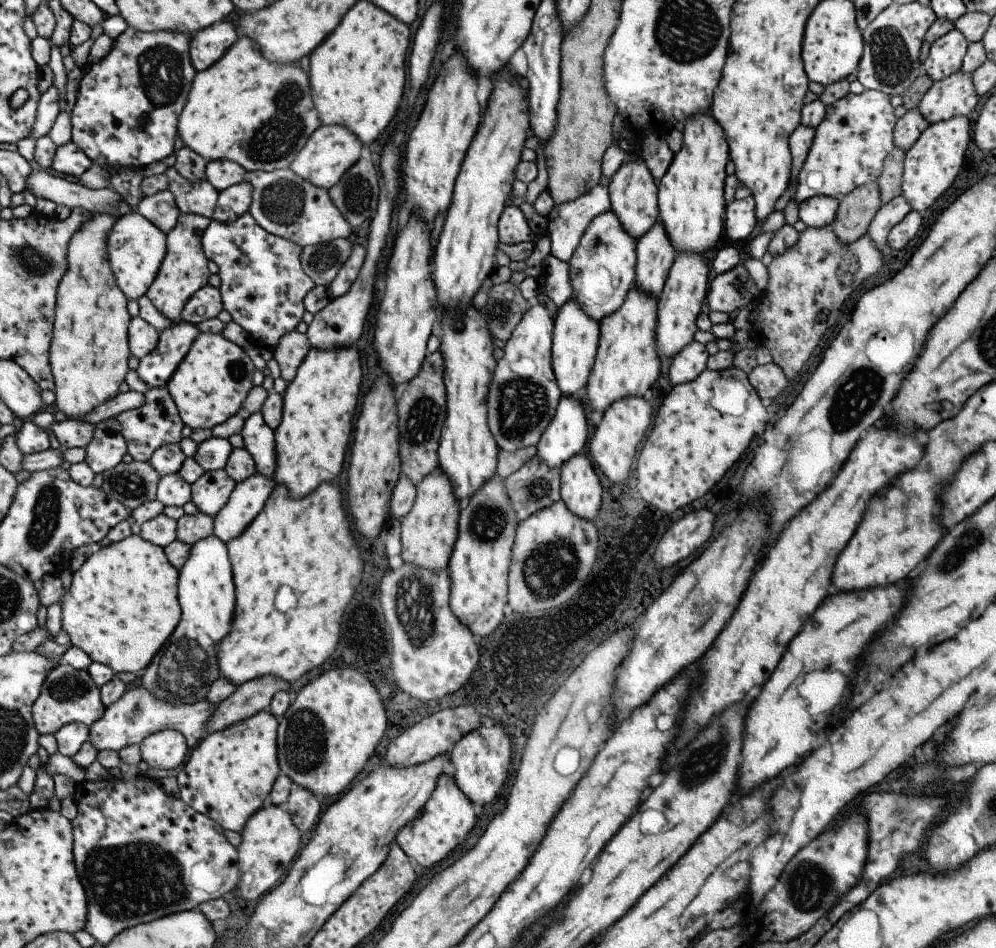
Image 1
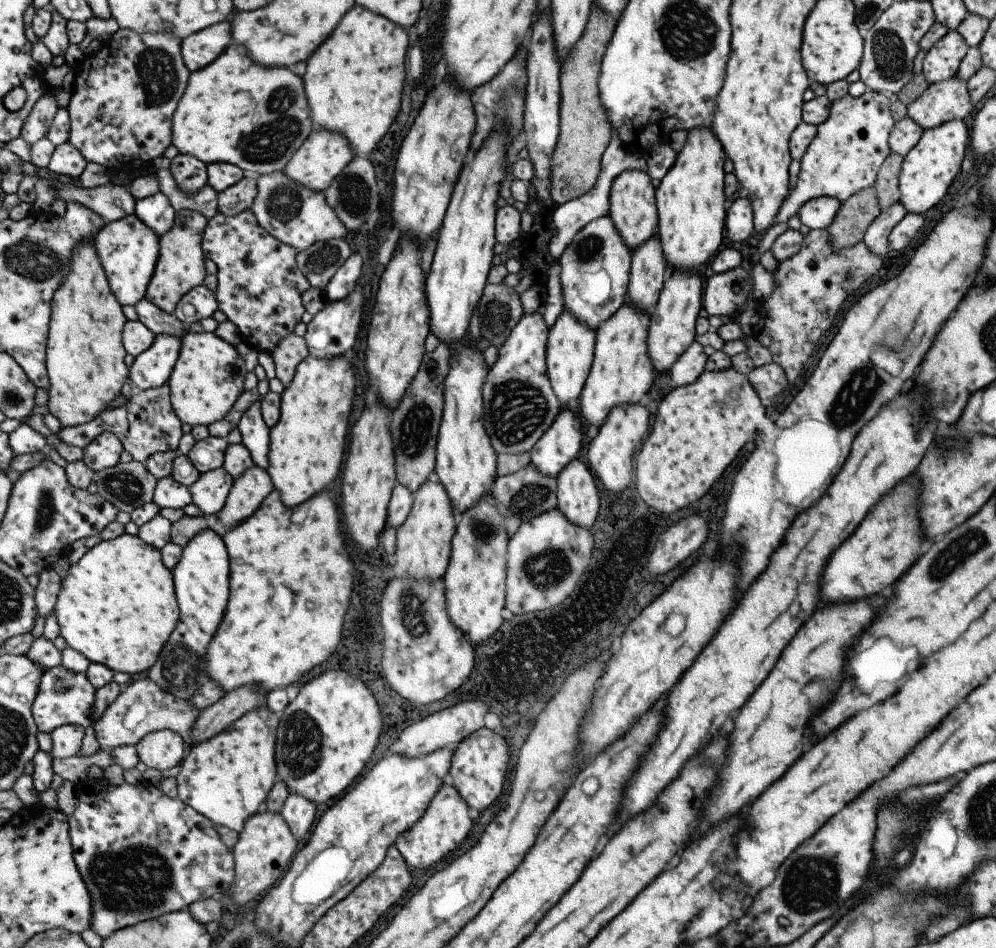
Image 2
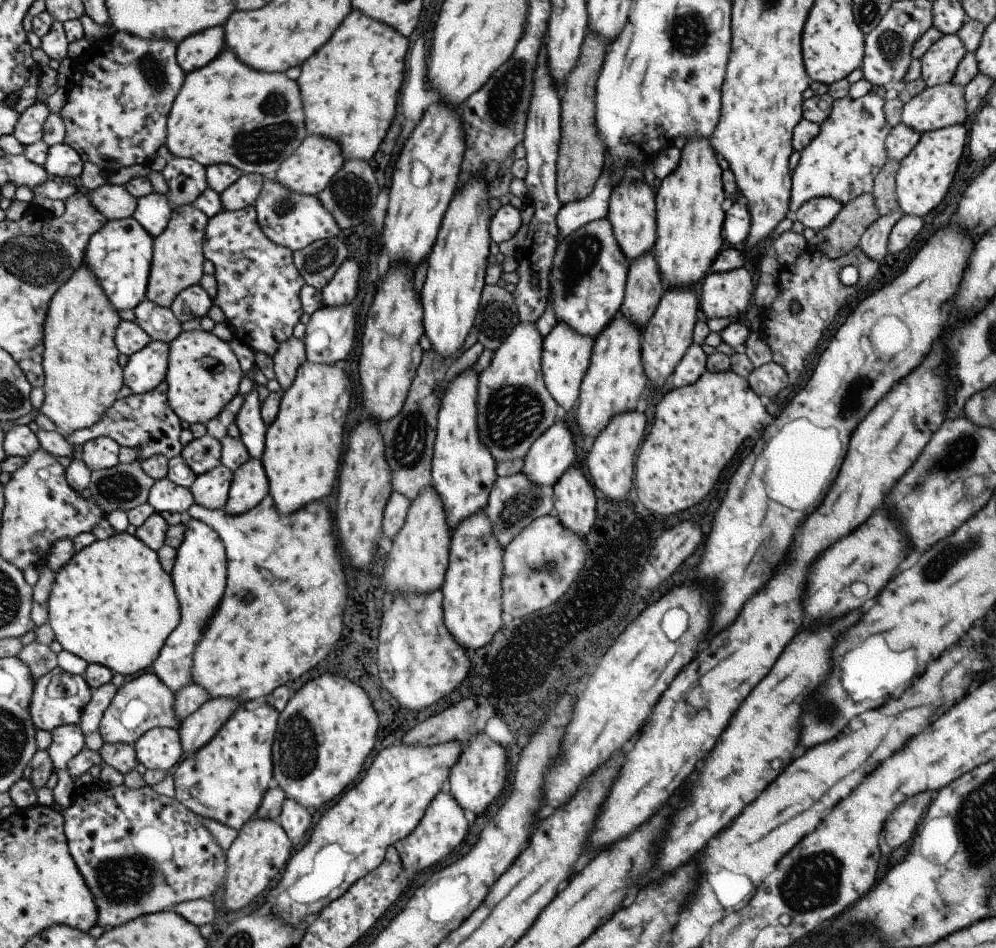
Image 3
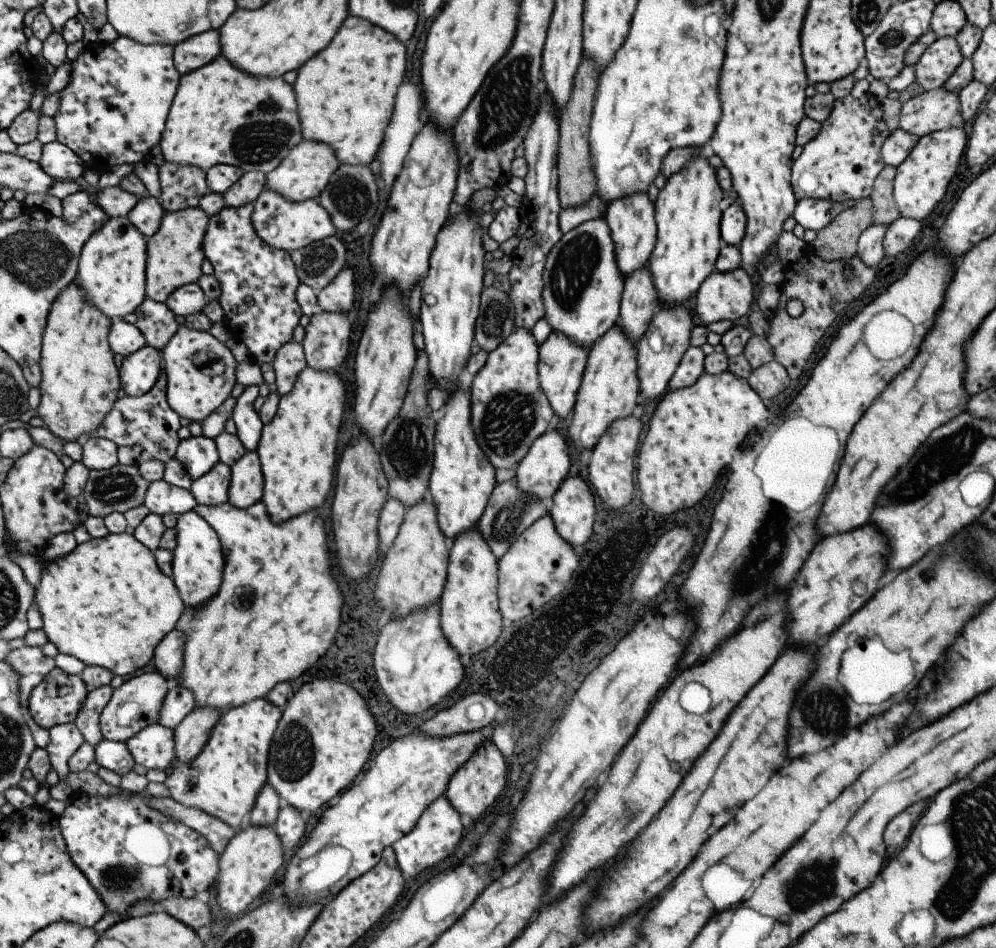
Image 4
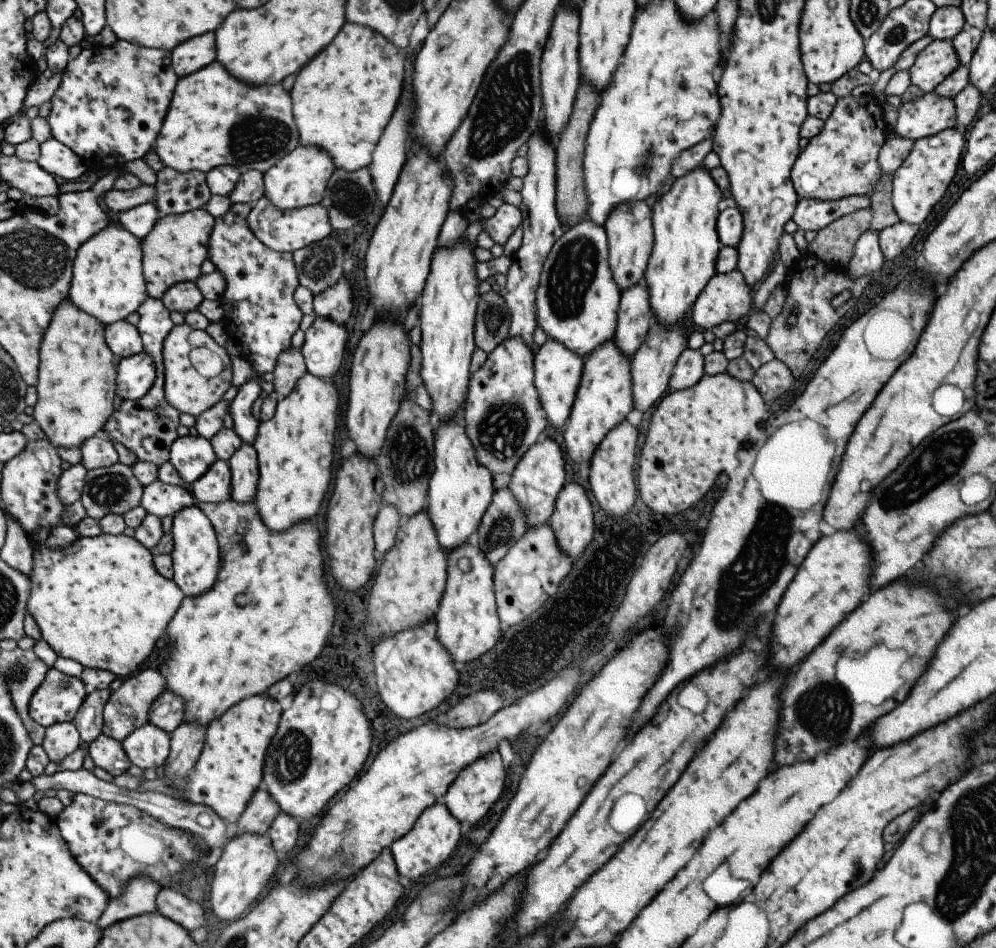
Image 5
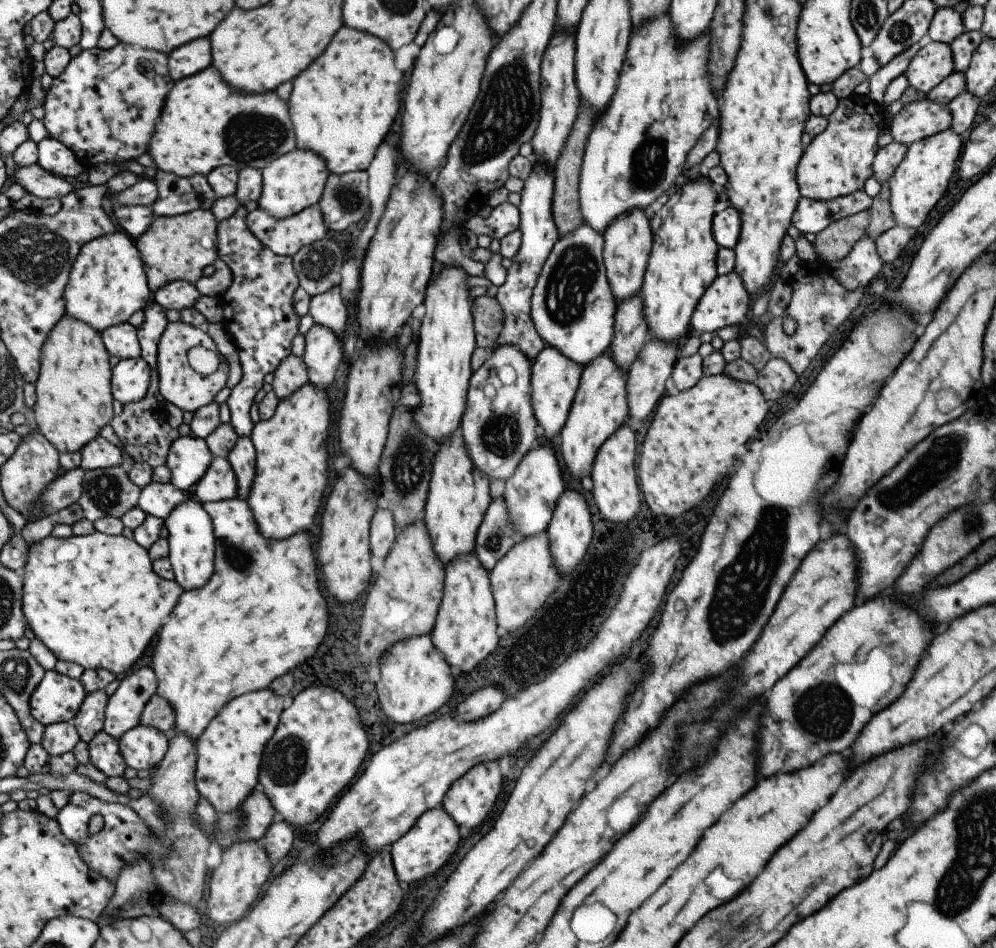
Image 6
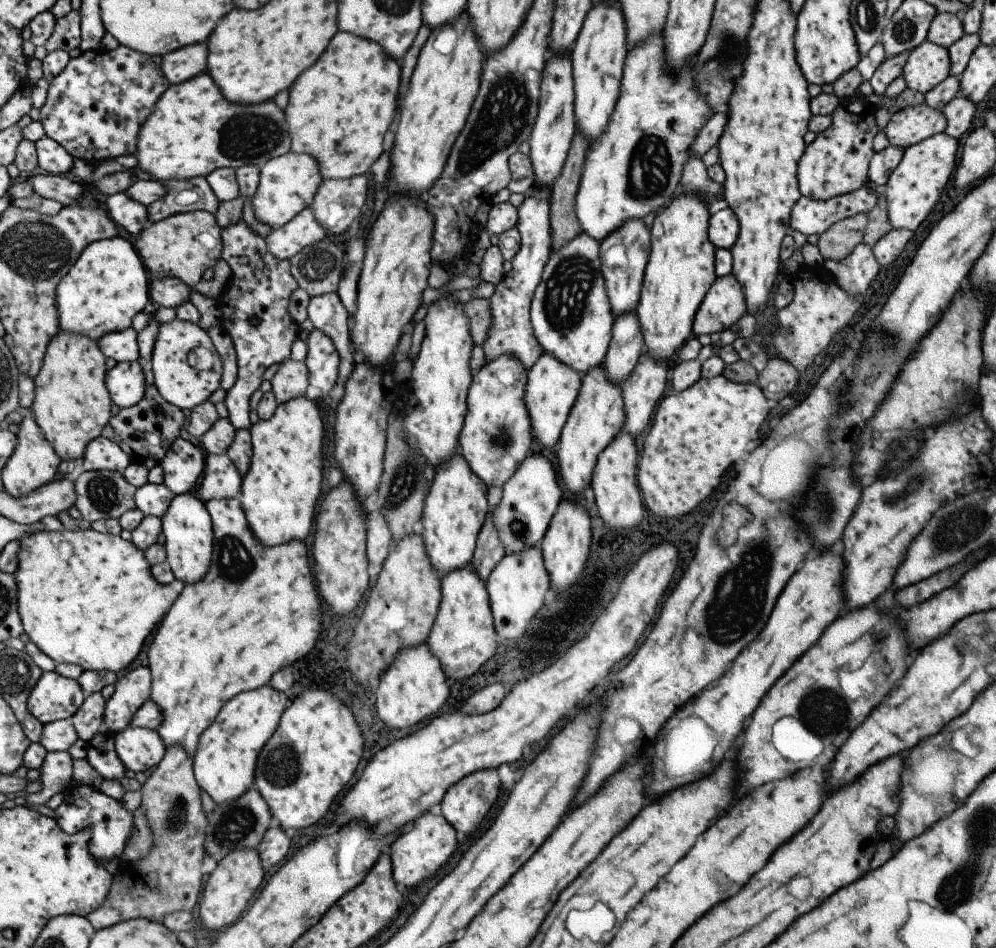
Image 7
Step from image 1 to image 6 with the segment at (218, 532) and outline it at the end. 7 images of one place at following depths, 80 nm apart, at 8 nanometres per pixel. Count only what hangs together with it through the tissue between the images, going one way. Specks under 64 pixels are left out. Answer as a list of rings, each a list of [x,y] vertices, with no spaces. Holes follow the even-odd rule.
[[[239,437],[226,459],[235,475],[235,498],[245,500],[255,474],[255,449],[249,437]]]

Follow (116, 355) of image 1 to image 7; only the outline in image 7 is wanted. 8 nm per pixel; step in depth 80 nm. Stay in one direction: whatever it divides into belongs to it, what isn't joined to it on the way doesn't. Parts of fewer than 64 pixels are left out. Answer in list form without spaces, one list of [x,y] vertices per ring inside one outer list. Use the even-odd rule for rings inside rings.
[[[61,329],[51,339],[42,371],[34,378],[36,397],[31,410],[62,460],[81,458],[111,416],[103,355],[96,340]]]

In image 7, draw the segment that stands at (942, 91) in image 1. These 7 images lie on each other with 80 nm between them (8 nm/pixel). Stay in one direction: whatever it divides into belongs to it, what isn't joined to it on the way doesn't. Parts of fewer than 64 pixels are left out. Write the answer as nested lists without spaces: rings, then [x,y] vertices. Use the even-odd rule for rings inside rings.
[[[923,102],[890,114],[890,120],[884,129],[888,143],[905,150],[927,137],[943,133],[945,117],[940,110]]]

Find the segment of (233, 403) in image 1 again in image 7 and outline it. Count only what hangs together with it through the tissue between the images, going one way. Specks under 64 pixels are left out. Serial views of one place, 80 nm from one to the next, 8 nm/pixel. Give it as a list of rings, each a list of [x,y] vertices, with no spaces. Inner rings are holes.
[[[177,318],[168,323],[161,323],[151,351],[151,362],[155,390],[165,403],[181,410],[191,410],[199,403],[207,401],[211,393],[219,387],[222,373],[220,356],[216,353],[209,335],[196,324],[183,322]],[[195,347],[205,347],[213,353],[213,366],[208,371],[198,371],[187,364],[186,354]]]

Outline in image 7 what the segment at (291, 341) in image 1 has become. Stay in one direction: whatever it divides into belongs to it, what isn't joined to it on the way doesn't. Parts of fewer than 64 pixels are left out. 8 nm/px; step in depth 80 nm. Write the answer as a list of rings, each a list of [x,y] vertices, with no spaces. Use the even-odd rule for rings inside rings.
[[[291,358],[278,364],[270,380],[270,390],[277,404],[305,395],[308,385],[306,364]]]

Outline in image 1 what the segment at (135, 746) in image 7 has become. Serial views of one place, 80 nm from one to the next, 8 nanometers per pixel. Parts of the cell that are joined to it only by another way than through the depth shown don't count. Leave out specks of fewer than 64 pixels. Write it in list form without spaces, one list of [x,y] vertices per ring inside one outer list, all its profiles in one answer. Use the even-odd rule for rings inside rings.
[[[167,728],[141,740],[140,758],[152,769],[171,770],[187,761],[189,749],[179,732]]]

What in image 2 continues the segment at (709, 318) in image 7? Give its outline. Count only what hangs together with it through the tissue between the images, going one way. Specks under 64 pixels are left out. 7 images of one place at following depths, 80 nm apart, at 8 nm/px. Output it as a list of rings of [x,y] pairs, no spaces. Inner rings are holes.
[[[743,267],[713,273],[704,283],[701,308],[707,312],[708,316],[731,317],[731,315],[739,313],[751,294],[751,275]]]

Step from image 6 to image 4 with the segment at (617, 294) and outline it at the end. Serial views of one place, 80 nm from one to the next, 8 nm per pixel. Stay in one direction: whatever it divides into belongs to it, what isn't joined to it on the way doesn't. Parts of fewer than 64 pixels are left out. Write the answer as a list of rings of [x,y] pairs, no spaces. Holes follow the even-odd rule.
[[[636,192],[631,196],[622,196],[610,200],[606,204],[603,219],[609,227],[610,237],[614,244],[616,263],[623,278],[631,271],[645,266],[656,239],[654,203],[649,200],[647,193]]]

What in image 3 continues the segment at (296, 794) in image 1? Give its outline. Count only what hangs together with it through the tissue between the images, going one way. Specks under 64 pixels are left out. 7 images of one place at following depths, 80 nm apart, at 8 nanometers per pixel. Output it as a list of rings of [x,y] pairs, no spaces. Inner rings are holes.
[[[283,799],[277,821],[293,846],[299,844],[303,840],[305,832],[309,830],[310,813],[310,809],[306,809],[301,804],[296,803],[295,800]]]

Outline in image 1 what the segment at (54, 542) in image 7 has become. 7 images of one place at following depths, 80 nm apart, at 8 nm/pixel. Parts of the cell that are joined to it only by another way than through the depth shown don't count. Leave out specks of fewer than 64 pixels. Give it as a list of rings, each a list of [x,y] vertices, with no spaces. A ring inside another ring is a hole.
[[[130,535],[119,542],[109,542],[107,546],[98,546],[93,549],[93,554],[85,559],[85,562],[80,566],[78,570],[71,573],[71,584],[61,598],[61,608],[63,612],[63,630],[67,632],[69,642],[75,648],[83,650],[91,662],[103,664],[107,666],[110,670],[113,670],[113,673],[119,672],[130,672],[134,675],[141,674],[147,666],[152,663],[155,658],[153,654],[161,649],[161,646],[164,645],[165,640],[175,630],[177,622],[180,618],[180,608],[177,602],[177,570],[167,562],[163,550],[151,544],[145,540],[142,540],[139,536]]]

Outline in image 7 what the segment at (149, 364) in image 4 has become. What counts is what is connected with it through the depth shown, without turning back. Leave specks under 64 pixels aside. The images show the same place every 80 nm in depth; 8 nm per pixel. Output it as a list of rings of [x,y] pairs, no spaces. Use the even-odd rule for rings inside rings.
[[[137,362],[116,363],[107,371],[106,388],[117,409],[137,404],[144,395],[144,372]]]

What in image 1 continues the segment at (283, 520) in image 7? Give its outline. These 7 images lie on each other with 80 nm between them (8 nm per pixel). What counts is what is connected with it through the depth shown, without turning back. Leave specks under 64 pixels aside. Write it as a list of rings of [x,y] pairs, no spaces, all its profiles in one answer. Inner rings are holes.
[[[353,344],[334,349],[310,347],[293,380],[286,384],[281,395],[281,421],[273,430],[275,472],[272,480],[283,484],[293,498],[307,496],[319,482],[331,482],[341,472],[351,434],[351,412],[355,412],[357,406],[359,382],[359,354]]]

